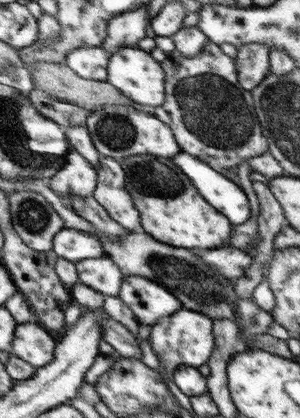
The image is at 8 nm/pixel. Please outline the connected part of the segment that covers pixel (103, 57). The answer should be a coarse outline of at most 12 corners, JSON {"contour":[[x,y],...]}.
{"contour":[[74,49],[66,64],[85,79],[108,81],[112,52]]}

